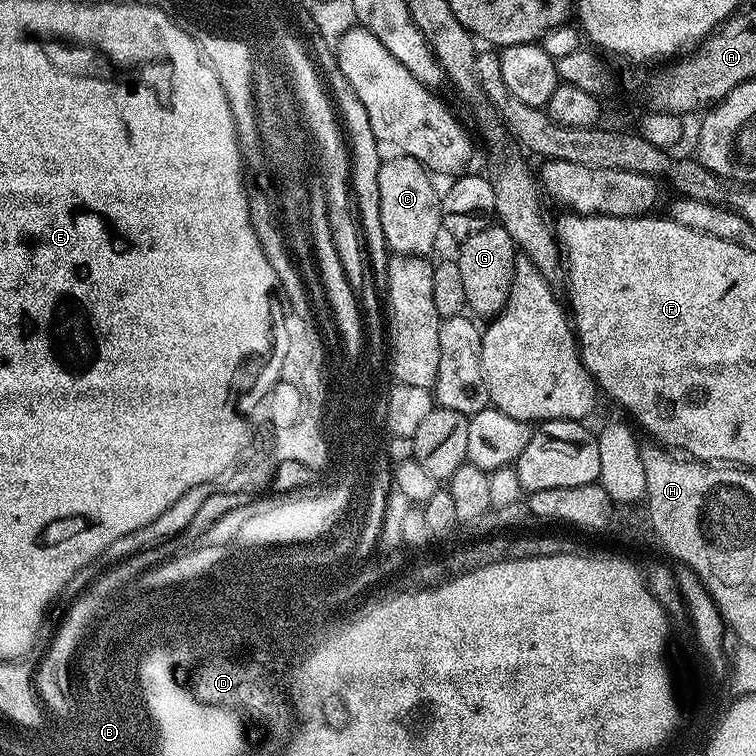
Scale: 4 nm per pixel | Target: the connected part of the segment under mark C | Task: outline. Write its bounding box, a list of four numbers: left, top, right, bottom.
[378,155,442,258]

